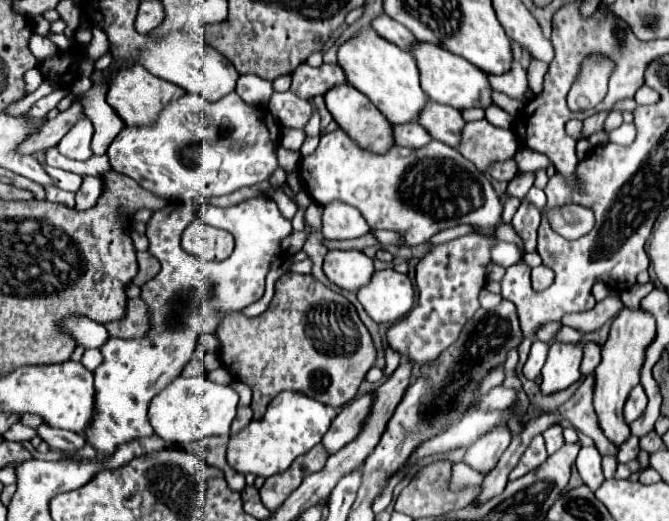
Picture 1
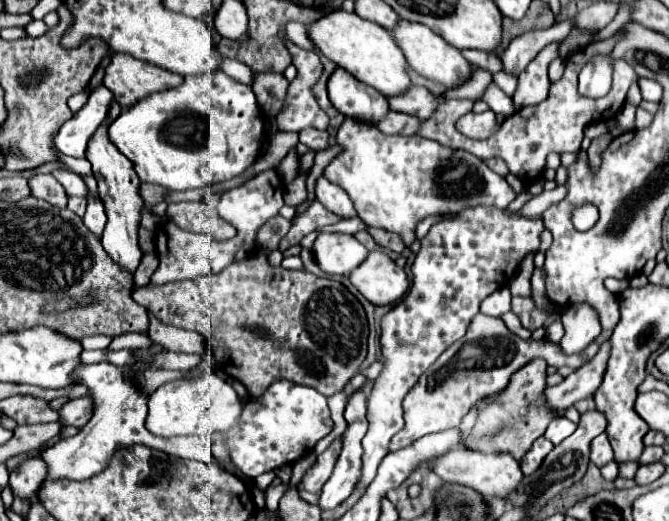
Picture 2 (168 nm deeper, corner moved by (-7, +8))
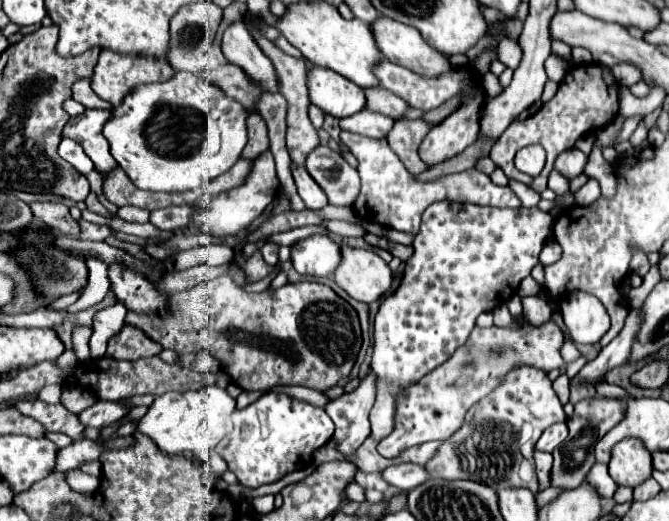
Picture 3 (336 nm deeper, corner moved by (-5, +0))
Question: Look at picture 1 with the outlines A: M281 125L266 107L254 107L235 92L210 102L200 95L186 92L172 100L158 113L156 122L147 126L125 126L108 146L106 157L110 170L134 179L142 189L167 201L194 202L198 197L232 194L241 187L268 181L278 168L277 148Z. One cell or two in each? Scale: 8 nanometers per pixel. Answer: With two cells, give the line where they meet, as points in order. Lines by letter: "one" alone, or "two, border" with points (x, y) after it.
A: one

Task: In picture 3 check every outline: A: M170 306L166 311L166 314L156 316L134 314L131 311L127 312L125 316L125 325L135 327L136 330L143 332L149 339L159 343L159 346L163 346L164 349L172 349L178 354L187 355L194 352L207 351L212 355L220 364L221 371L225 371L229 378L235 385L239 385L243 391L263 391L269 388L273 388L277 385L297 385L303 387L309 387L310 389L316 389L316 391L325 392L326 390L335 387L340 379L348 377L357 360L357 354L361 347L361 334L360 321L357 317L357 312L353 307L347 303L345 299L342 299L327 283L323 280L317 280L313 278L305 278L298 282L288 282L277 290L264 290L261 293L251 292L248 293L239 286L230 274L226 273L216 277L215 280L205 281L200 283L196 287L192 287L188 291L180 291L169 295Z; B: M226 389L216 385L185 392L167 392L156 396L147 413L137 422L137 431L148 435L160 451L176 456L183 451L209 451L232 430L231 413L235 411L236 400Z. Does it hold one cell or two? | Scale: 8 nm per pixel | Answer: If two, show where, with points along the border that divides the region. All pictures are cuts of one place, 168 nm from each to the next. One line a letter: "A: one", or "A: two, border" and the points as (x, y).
A: one
B: one

